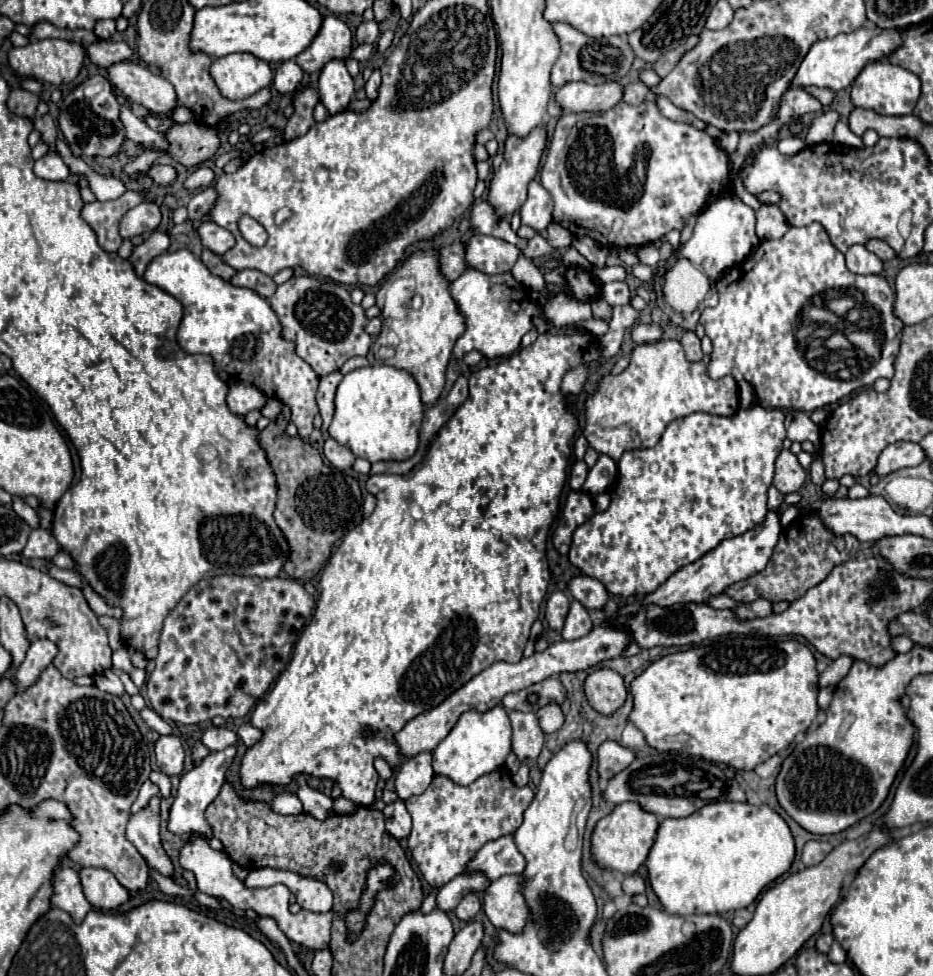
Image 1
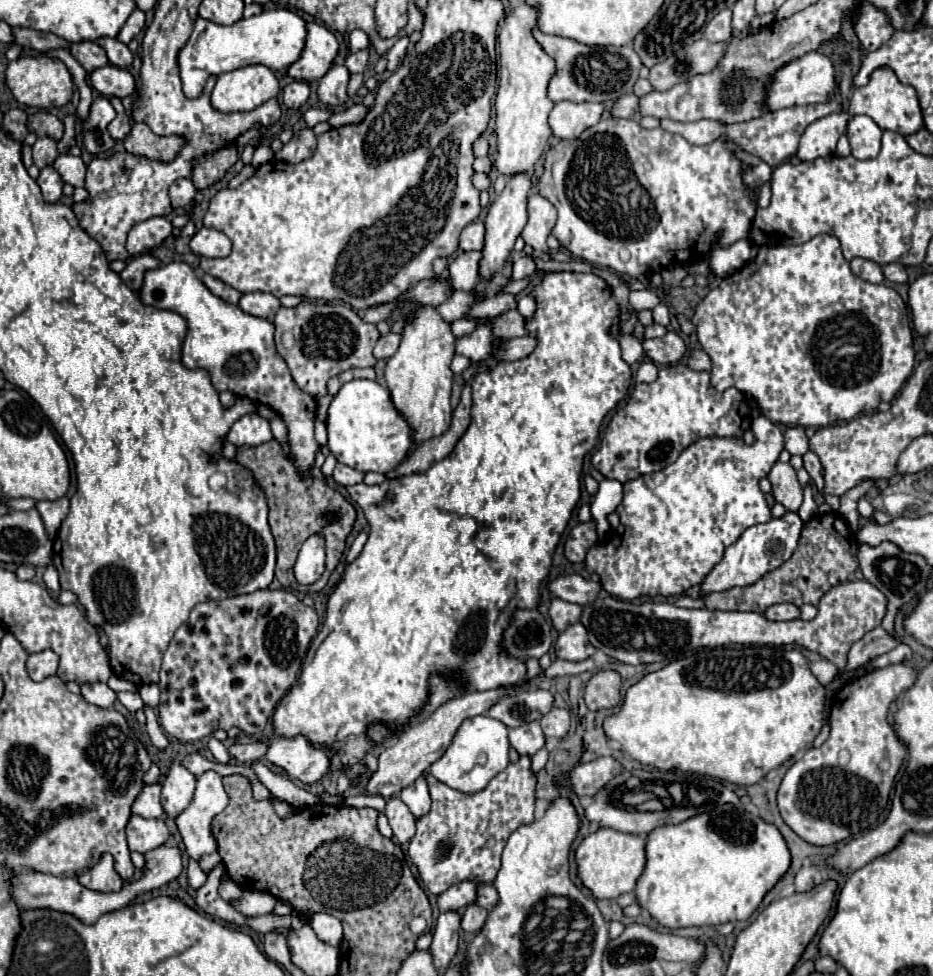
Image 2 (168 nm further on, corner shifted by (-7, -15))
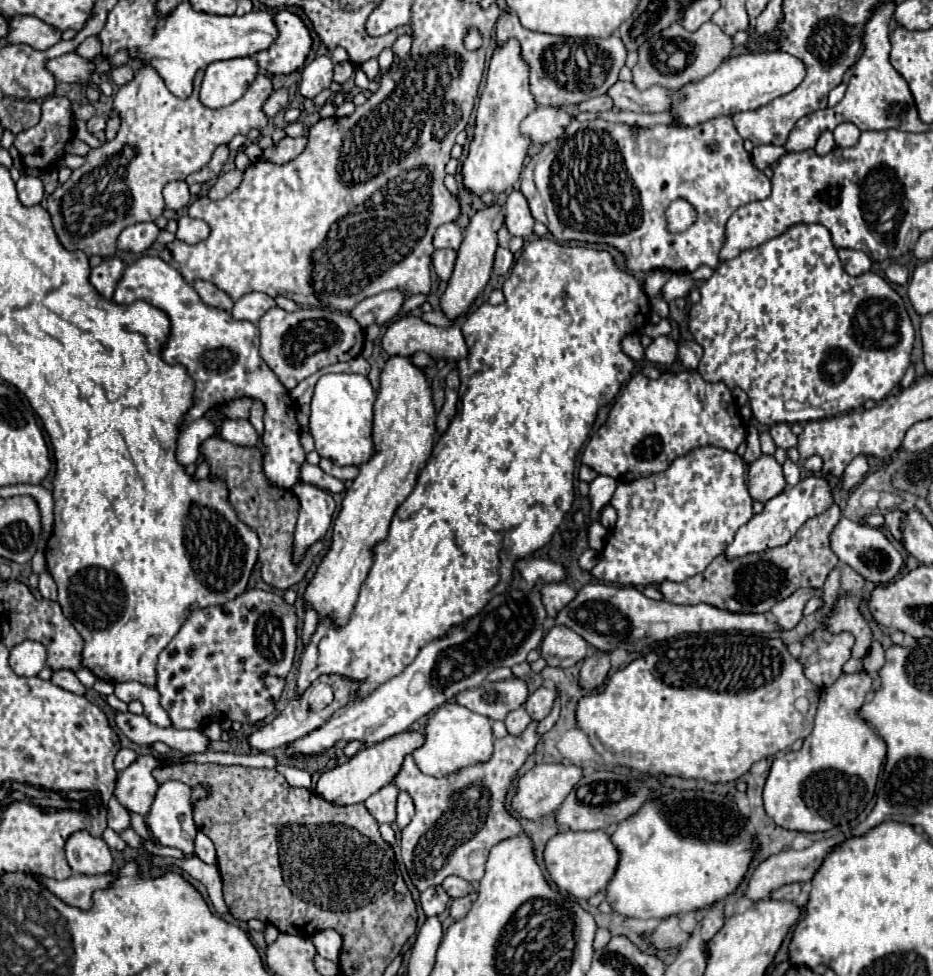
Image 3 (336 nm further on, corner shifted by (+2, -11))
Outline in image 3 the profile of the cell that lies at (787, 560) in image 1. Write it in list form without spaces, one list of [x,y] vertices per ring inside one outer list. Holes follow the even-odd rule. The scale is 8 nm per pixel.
[[[829,506],[821,516],[809,518],[793,536],[793,540],[781,548],[773,548],[769,552],[749,554],[737,560],[725,560],[725,556],[717,556],[709,564],[709,568],[685,582],[669,582],[665,580],[659,590],[665,600],[671,604],[713,604],[717,608],[725,608],[729,612],[769,612],[769,608],[791,596],[801,588],[817,588],[821,590],[829,572],[837,566],[837,556],[831,550],[831,532],[841,518],[839,506]]]

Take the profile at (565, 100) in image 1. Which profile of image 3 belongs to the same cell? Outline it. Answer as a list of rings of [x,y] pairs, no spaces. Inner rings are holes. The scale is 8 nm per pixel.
[[[537,106],[523,122],[521,132],[529,134],[529,138],[537,144],[551,142],[561,138],[565,128],[571,124],[573,116],[565,108],[557,106]]]

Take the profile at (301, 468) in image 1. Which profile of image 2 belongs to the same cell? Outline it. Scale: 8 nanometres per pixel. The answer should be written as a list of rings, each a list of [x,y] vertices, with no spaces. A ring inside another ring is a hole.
[[[270,440],[266,444],[254,446],[254,448],[240,448],[236,452],[234,460],[254,474],[256,484],[266,494],[266,502],[270,508],[268,520],[270,520],[272,536],[276,540],[276,578],[278,578],[278,582],[284,588],[298,590],[304,594],[322,590],[328,582],[328,576],[332,574],[332,570],[336,568],[336,564],[344,552],[346,536],[350,534],[354,518],[356,518],[354,506],[338,490],[328,486],[326,480],[314,480],[312,476],[302,478],[298,474],[298,470],[294,468],[294,464],[290,462],[290,458],[282,452],[282,446],[276,440]],[[316,532],[322,532],[326,538],[326,570],[318,582],[304,586],[304,584],[298,584],[298,580],[294,578],[292,566],[296,562],[302,542],[310,534],[316,534]]]

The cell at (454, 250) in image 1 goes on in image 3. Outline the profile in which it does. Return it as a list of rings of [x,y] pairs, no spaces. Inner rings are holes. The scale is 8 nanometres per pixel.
[[[387,290],[377,296],[365,298],[361,304],[357,304],[351,310],[351,316],[361,324],[361,328],[367,328],[371,324],[385,326],[391,320],[395,320],[395,316],[403,308],[405,300],[407,300],[407,296],[401,290]]]

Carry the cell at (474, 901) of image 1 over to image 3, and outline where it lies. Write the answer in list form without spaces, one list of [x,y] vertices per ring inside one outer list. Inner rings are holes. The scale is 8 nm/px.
[[[469,894],[469,896],[463,896],[463,898],[451,900],[451,906],[449,906],[451,918],[453,920],[463,920],[467,916],[467,912],[471,910],[471,906],[473,906],[475,900],[477,900],[477,894]]]

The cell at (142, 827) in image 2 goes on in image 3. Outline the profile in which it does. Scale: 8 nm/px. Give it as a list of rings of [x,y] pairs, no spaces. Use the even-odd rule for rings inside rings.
[[[115,798],[109,800],[107,820],[109,820],[109,828],[113,828],[117,834],[121,834],[127,828],[131,828],[131,816],[129,816],[129,812]]]

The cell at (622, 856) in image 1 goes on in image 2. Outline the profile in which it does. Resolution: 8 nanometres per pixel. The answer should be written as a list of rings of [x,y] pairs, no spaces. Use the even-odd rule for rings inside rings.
[[[600,828],[594,834],[588,834],[574,850],[576,874],[580,882],[598,900],[614,900],[624,892],[632,892],[646,864],[644,844],[646,844],[644,838],[634,834],[624,834],[612,828]]]

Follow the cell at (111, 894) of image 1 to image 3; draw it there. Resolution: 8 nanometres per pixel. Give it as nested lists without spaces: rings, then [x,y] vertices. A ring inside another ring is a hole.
[[[75,832],[67,844],[65,854],[75,874],[107,874],[111,872],[111,852],[101,838],[93,838],[87,832]]]

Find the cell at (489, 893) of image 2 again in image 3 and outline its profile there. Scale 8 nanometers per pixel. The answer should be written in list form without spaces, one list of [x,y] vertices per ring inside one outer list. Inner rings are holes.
[[[449,876],[445,882],[443,882],[443,888],[449,892],[451,898],[461,898],[461,896],[467,896],[471,892],[475,892],[475,884],[459,878],[459,876]]]

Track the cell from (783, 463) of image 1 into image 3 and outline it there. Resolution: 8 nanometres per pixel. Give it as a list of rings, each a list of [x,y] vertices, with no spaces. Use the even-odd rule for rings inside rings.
[[[765,454],[749,466],[747,480],[749,480],[749,494],[753,496],[753,500],[759,500],[763,504],[779,496],[787,486],[781,464],[777,464],[775,456]]]

